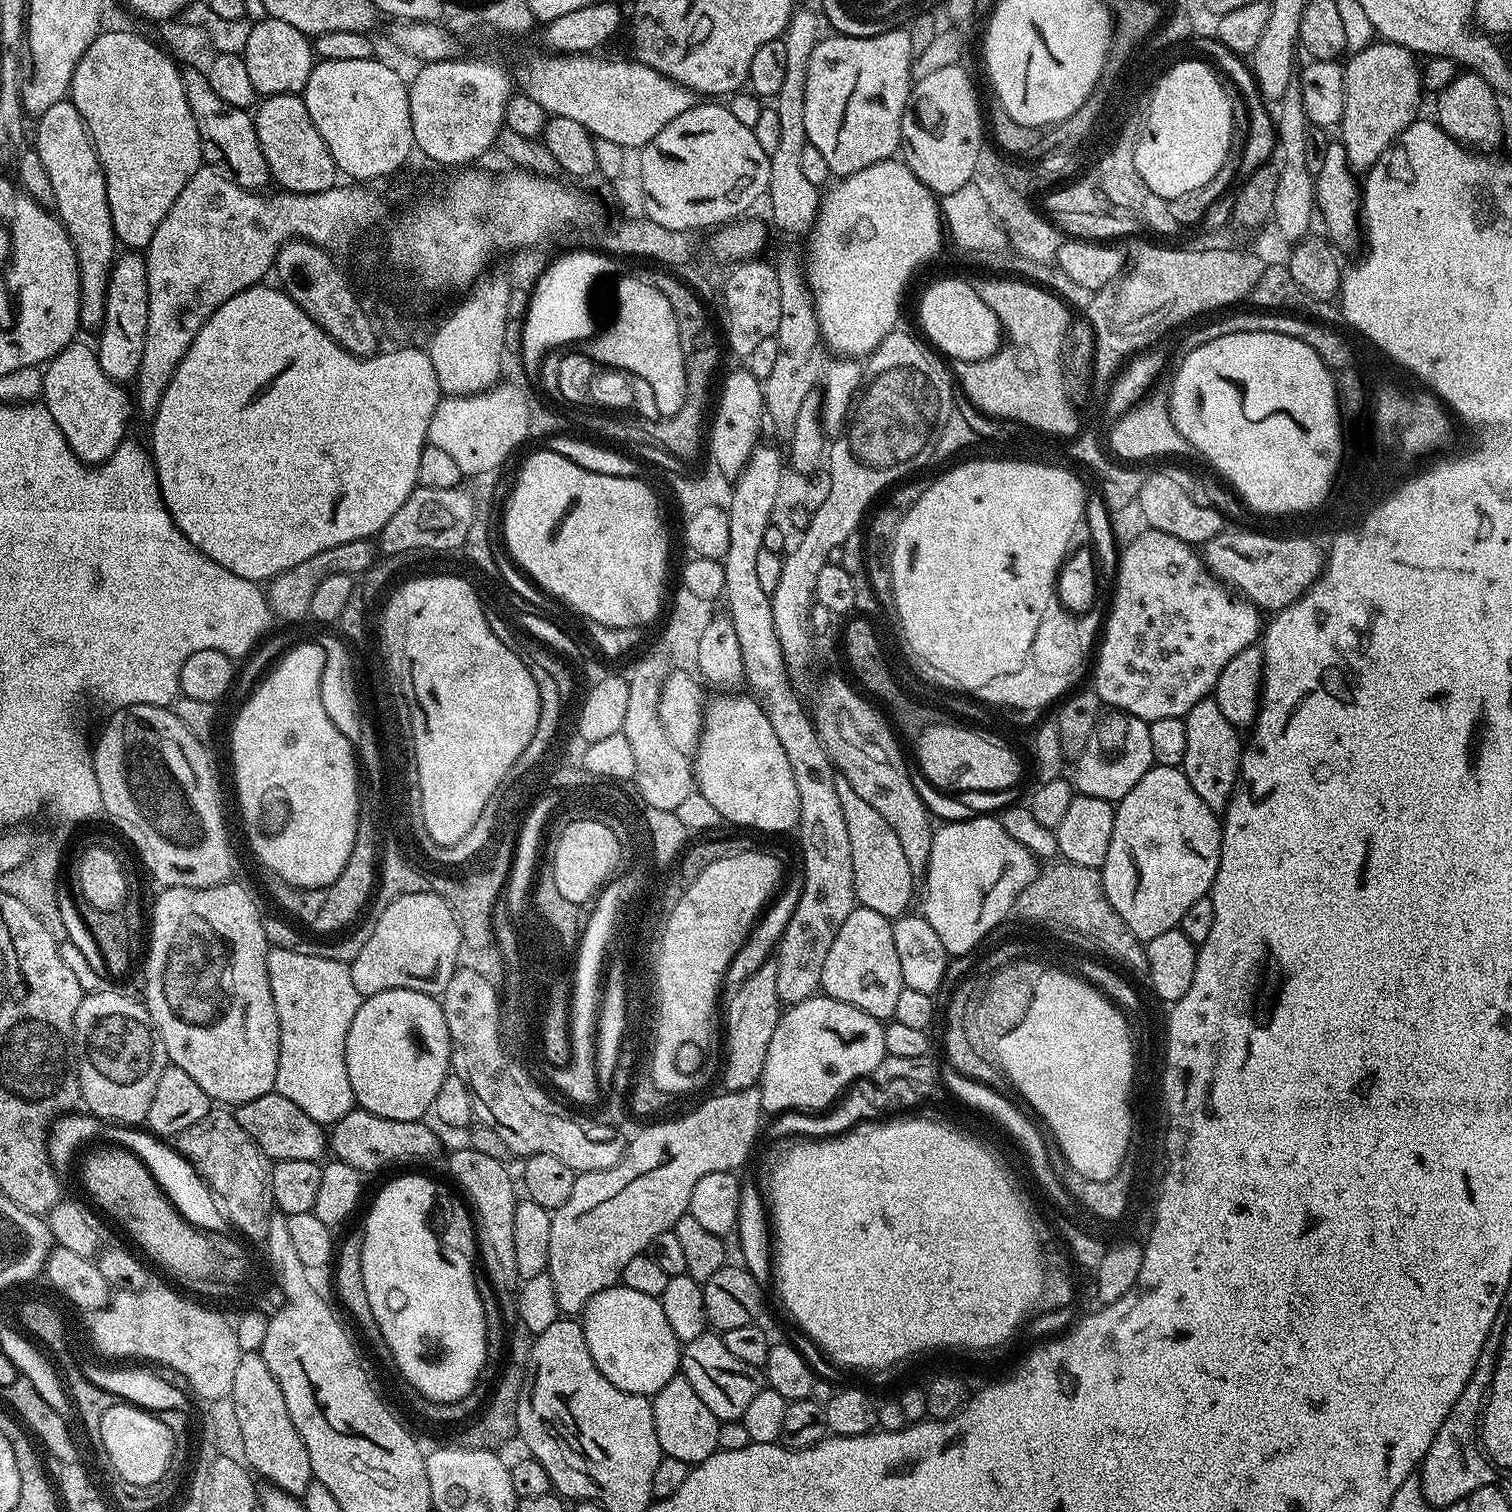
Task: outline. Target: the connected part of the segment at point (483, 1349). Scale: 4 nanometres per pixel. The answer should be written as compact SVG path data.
M400 1176L373 1198L362 1225L362 1279L370 1297L370 1310L374 1310L378 1330L382 1330L384 1348L392 1351L392 1360L405 1382L433 1404L453 1404L477 1387L476 1379L484 1363L489 1363L488 1331L474 1264L444 1264L440 1252L436 1252L436 1240L432 1240L436 1231L432 1229L432 1211L428 1208L428 1200L432 1200L436 1188L424 1176Z

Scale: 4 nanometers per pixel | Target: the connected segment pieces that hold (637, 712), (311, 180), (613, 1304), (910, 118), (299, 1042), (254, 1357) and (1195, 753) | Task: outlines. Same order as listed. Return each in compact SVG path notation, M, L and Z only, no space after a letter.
M644 660L630 672L630 699L622 731L634 753L634 785L645 800L644 804L649 808L675 812L686 799L686 794L694 790L694 764L689 753L678 750L678 746L666 738L666 730L662 726L660 686L665 675L666 667L660 660Z
M300 94L265 96L254 112L258 146L266 154L271 179L286 192L321 192L337 183L338 169Z
M623 1286L607 1288L594 1294L594 1298L585 1306L582 1323L586 1346L590 1350L590 1358L594 1358L594 1366L598 1366L598 1370L602 1370L602 1374L606 1374L606 1378L618 1386L618 1390L651 1398L680 1372L682 1341L674 1334L674 1330L670 1330L670 1322L666 1322L666 1313L655 1296Z
M959 63L942 66L942 70L934 70L934 74L926 74L926 78L915 81L908 94L908 105L902 114L902 159L910 171L940 198L973 183L972 175L975 174L976 163L980 160L980 139L984 134L986 136L985 121L980 121L980 104L976 101L976 88L972 85L967 70L960 67Z
M269 947L266 970L270 978L270 994L274 994L274 1010L278 1014L278 1026L280 1027L280 1053L278 1054L275 1091L280 1092L282 1098L290 1098L290 1102L294 1102L294 1106L298 1106L298 1110L310 1114L310 1118L314 1118L314 1122L325 1126L336 1124L342 1118L346 1118L346 1114L354 1111L354 1105L356 1104L356 1096L350 1086L350 1074L346 1074L346 1054L344 1053L346 1050L346 1034L350 1034L350 1022L354 1022L354 1014L358 1014L358 1006L362 999L358 994L358 986L354 986L352 969L342 961L331 961L328 958L296 953L294 950Z
M259 1351L241 1355L238 1367L234 1369L230 1403L236 1415L236 1428L240 1431L240 1444L244 1447L243 1459L247 1467L261 1481L268 1480L264 1482L271 1487L281 1488L288 1496L303 1497L305 1490L314 1482L310 1454L306 1454L302 1434L294 1430L290 1410L286 1410L286 1398L282 1398L282 1386L278 1386L278 1378L270 1374L270 1366L266 1366Z
M1215 698L1199 700L1196 705L1183 717L1186 726L1186 758L1182 771L1190 786L1194 786L1194 794L1210 806L1214 813L1223 813L1228 807L1236 779L1240 773L1240 753L1242 751L1242 736L1238 733L1237 725L1232 724L1222 714Z

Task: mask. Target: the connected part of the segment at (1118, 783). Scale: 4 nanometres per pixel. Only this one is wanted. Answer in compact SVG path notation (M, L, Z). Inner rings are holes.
M1109 711L1101 715L1100 721L1094 726L1094 734L1090 734L1090 742L1086 742L1086 750L1082 750L1080 759L1075 761L1076 780L1074 788L1079 795L1093 796L1119 802L1154 766L1154 749L1150 746L1149 721L1132 716L1129 712Z

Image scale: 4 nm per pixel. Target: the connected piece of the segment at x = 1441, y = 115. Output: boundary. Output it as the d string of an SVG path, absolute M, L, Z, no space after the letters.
M1461 71L1441 92L1435 93L1436 116L1435 123L1450 138L1473 150L1492 150L1504 136L1504 120L1500 117L1500 104L1496 92L1477 72Z

